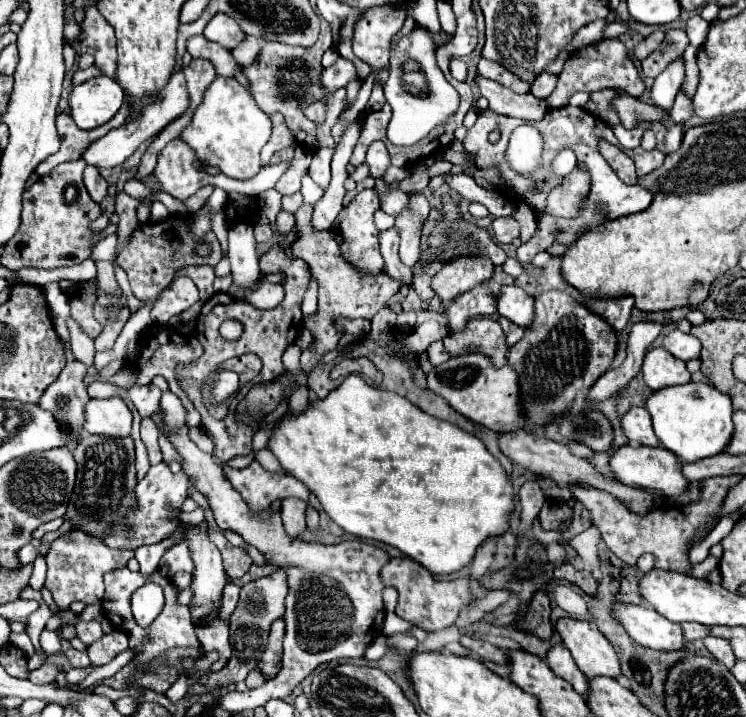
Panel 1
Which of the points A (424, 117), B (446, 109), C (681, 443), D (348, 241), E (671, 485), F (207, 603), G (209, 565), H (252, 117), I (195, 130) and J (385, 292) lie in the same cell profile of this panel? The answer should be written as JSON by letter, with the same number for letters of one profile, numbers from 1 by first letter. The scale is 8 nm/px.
{"A":1,"B":1,"C":2,"D":3,"E":4,"F":5,"G":5,"H":6,"I":6,"J":7}

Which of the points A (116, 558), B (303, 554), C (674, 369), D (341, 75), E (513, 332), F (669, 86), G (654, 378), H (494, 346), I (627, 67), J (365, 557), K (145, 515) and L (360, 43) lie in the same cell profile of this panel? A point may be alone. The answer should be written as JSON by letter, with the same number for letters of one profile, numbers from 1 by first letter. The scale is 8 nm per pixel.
{"A":1,"B":2,"C":3,"D":4,"E":5,"F":6,"G":3,"H":7,"I":8,"J":2,"K":9,"L":10}

